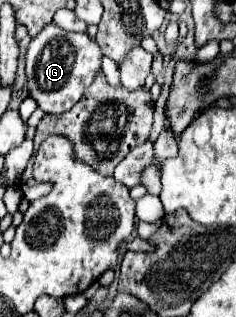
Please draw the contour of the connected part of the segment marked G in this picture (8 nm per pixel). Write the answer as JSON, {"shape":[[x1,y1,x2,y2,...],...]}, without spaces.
{"shape":[[51,23,31,41,25,55,29,95,45,113,65,113,85,95,85,89,101,71,101,61,103,51,87,33,69,33]]}

